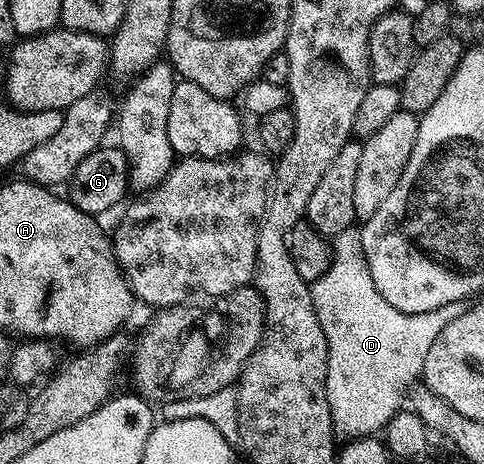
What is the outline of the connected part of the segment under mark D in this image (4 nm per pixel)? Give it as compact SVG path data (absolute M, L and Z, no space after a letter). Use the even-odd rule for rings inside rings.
M356 225L332 235L331 249L333 259L329 261L327 272L323 272L323 276L311 284L313 311L319 316L329 349L325 381L327 404L331 408L333 429L338 435L349 434L345 436L350 439L363 438L384 431L385 425L406 405L407 395L414 385L412 382L416 378L418 381L425 373L425 361L427 352L431 352L431 344L435 344L439 332L443 332L443 328L458 318L467 306L465 302L452 302L426 314L399 312L399 308L391 308L391 304L383 300L379 288L375 288L375 280L371 280L371 268L367 268L363 252L363 236Z

